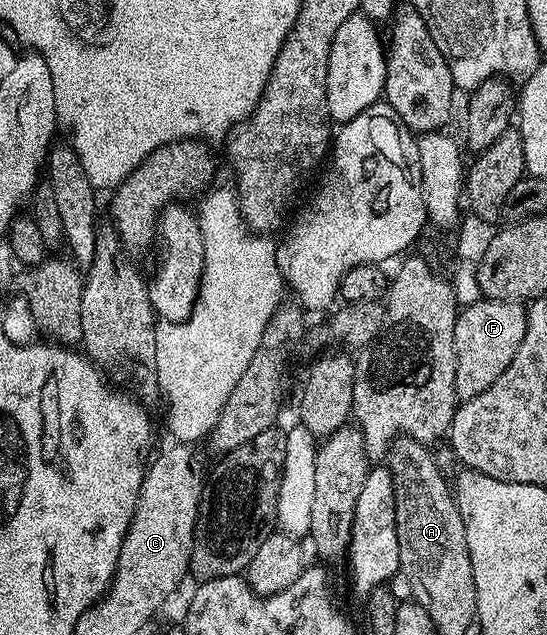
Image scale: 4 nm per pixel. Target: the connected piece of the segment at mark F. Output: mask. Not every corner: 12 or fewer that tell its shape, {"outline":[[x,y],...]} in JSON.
{"outline":[[477,299],[456,319],[456,391],[488,391],[516,359],[527,306]]}

